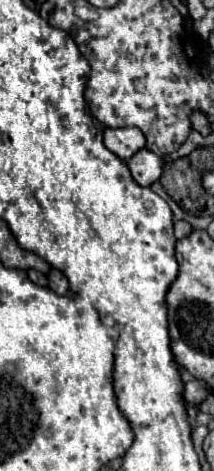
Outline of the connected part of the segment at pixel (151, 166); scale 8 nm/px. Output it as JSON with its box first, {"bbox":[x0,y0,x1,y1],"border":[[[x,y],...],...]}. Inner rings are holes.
{"bbox":[126,149,162,187],"border":[[[148,149],[138,151],[126,165],[128,165],[134,181],[142,187],[150,187],[154,181],[158,181],[160,173],[162,173],[162,159]]]}

